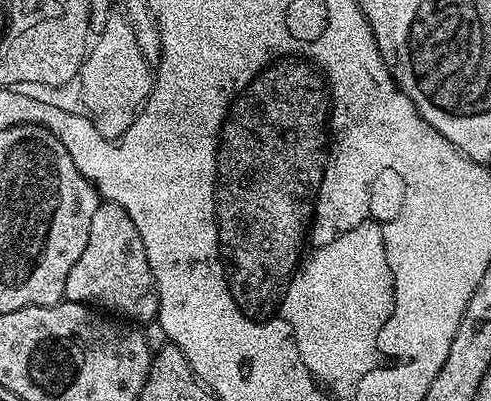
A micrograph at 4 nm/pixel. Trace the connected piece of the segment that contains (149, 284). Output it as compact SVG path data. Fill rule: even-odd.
M102 201L95 208L91 232L87 232L87 248L75 260L75 268L67 272L64 301L83 302L133 324L152 323L156 319L157 285L151 264L147 264L147 252L143 240L139 240L135 220L119 204Z

